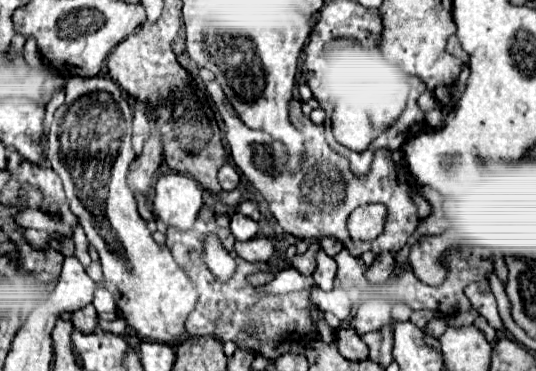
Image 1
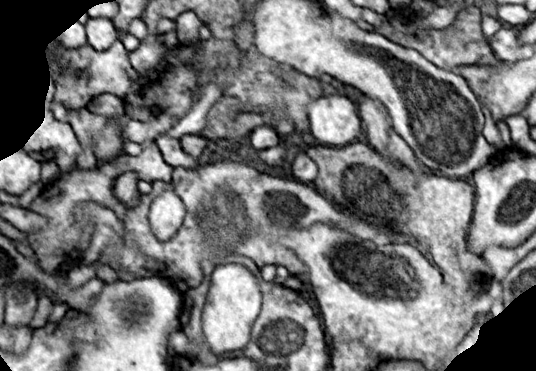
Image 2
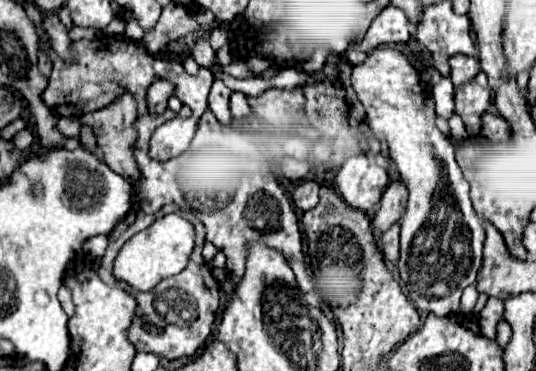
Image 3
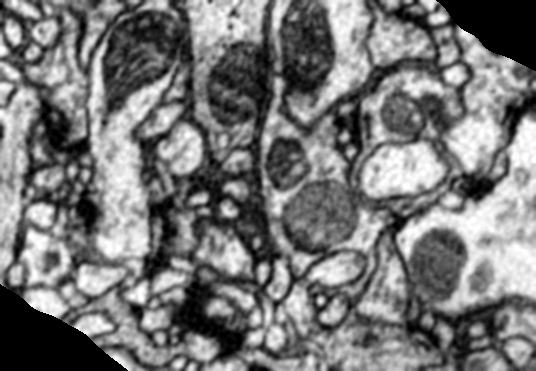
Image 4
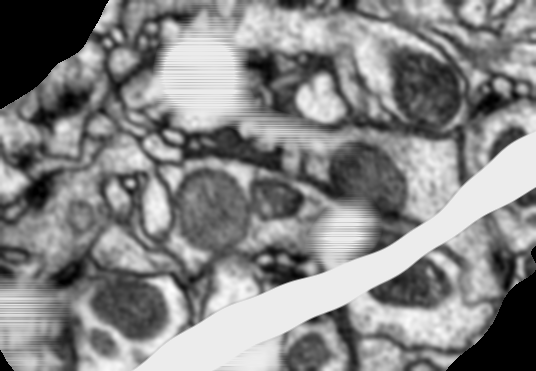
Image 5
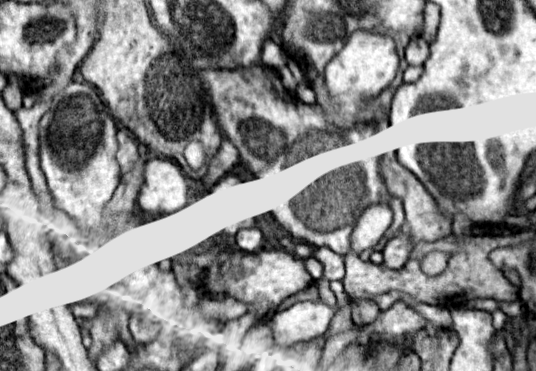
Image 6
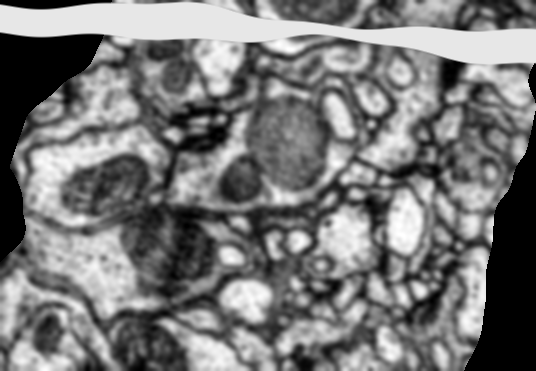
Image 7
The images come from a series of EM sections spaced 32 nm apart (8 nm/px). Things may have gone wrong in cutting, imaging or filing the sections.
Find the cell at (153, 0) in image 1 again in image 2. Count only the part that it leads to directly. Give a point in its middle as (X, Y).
(473, 263)

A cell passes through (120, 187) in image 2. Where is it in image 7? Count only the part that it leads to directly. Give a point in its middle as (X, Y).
(372, 99)

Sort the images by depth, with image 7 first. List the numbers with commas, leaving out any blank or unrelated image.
7, 6, 5, 4, 3, 2, 1

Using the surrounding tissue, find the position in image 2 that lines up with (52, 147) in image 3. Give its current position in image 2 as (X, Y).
(81, 301)

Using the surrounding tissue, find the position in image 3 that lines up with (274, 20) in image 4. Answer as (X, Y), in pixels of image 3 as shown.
(330, 339)

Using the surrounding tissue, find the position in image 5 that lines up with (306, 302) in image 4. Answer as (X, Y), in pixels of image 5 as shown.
(132, 167)

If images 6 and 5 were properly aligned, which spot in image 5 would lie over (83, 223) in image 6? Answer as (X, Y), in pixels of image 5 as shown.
(359, 20)

